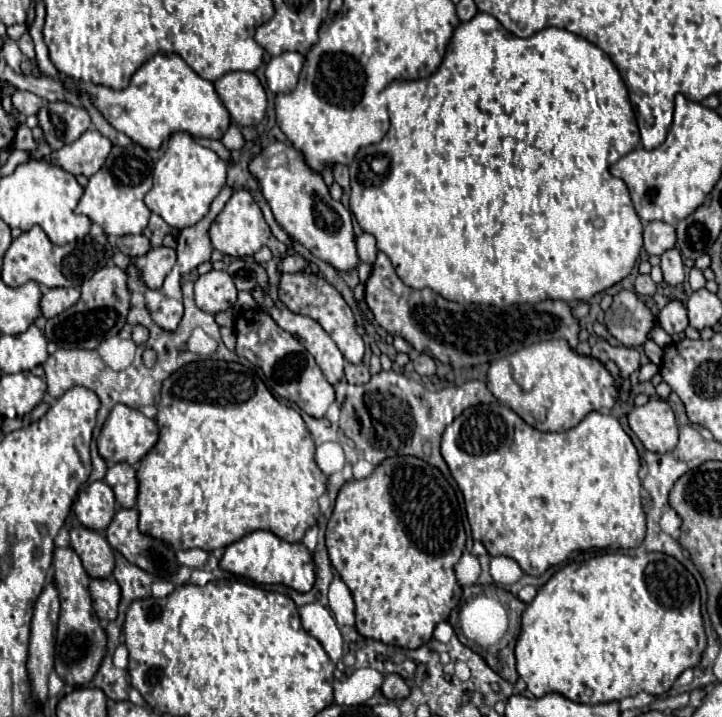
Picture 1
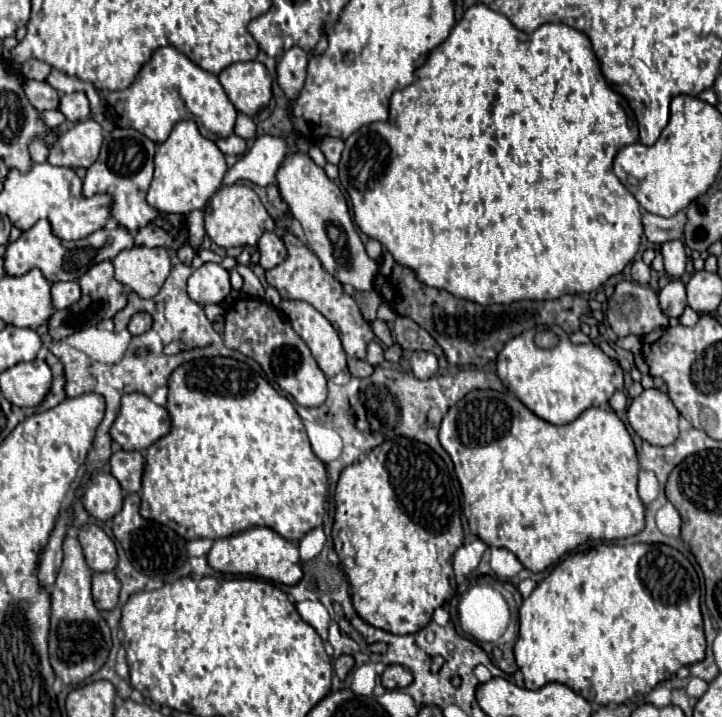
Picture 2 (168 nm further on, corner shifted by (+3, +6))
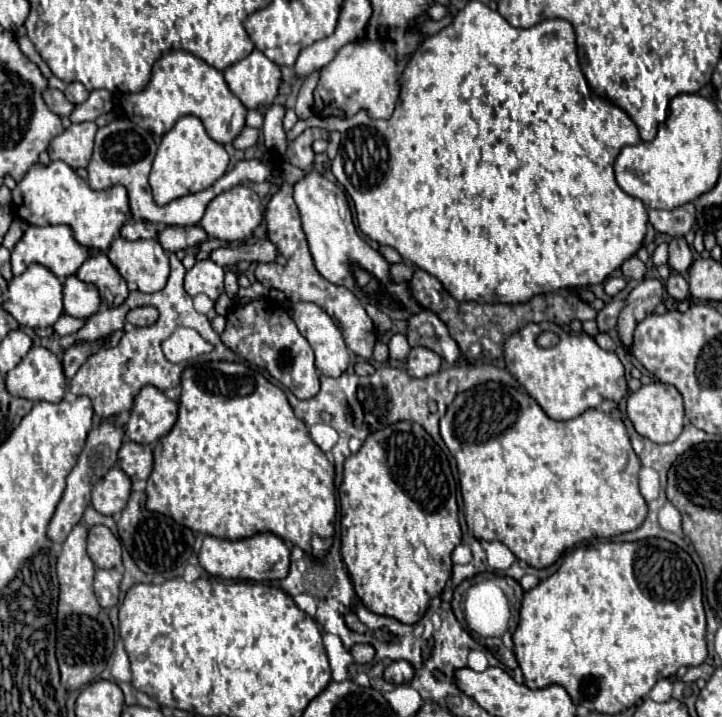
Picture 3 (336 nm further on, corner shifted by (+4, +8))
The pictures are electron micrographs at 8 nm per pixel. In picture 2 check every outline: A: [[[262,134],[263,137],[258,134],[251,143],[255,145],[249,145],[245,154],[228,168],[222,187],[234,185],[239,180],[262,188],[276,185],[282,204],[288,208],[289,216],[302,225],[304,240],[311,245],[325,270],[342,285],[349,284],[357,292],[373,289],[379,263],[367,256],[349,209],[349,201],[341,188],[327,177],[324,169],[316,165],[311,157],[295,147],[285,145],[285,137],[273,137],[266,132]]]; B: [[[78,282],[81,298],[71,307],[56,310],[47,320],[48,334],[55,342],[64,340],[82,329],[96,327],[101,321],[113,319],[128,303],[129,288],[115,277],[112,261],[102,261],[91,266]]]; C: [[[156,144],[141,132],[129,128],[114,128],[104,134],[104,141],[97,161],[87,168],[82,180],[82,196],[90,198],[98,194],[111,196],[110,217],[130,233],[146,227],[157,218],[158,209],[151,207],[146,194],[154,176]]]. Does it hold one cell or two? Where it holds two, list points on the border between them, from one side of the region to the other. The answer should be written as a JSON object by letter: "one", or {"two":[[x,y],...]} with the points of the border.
{"A":{"two":[[291,148],[276,170],[275,184]]},"B":"one","C":"one"}

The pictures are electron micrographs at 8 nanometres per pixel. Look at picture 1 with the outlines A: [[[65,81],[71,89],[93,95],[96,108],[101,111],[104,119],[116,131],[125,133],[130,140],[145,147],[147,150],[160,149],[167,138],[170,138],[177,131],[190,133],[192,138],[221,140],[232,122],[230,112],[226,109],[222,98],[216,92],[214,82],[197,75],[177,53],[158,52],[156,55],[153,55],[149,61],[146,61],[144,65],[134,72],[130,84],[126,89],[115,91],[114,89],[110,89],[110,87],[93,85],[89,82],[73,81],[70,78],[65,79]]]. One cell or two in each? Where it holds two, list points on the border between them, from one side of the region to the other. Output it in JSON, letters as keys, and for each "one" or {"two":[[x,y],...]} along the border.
{"A":"one"}

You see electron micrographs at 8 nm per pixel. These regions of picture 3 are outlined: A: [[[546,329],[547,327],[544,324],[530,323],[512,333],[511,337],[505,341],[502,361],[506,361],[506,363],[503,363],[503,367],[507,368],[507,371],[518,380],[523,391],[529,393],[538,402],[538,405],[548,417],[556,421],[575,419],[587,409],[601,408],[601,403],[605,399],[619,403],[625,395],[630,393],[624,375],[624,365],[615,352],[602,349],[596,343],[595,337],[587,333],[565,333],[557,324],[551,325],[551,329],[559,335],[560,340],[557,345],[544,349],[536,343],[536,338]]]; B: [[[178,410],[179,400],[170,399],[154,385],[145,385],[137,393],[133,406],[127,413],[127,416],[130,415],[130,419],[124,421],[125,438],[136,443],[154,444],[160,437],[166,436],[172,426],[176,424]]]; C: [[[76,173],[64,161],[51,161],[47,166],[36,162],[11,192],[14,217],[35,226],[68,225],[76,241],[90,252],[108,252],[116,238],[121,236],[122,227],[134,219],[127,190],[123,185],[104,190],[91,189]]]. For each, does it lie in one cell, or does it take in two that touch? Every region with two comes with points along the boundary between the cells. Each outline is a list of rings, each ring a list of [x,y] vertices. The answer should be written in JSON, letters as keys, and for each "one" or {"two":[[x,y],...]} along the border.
{"A":"one","B":"one","C":"one"}

